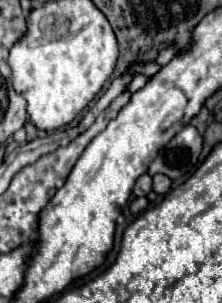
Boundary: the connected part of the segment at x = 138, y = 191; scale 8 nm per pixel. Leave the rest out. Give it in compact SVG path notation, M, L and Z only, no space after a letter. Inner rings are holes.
M147 173L138 178L133 189L136 197L146 197L152 191L152 177Z

